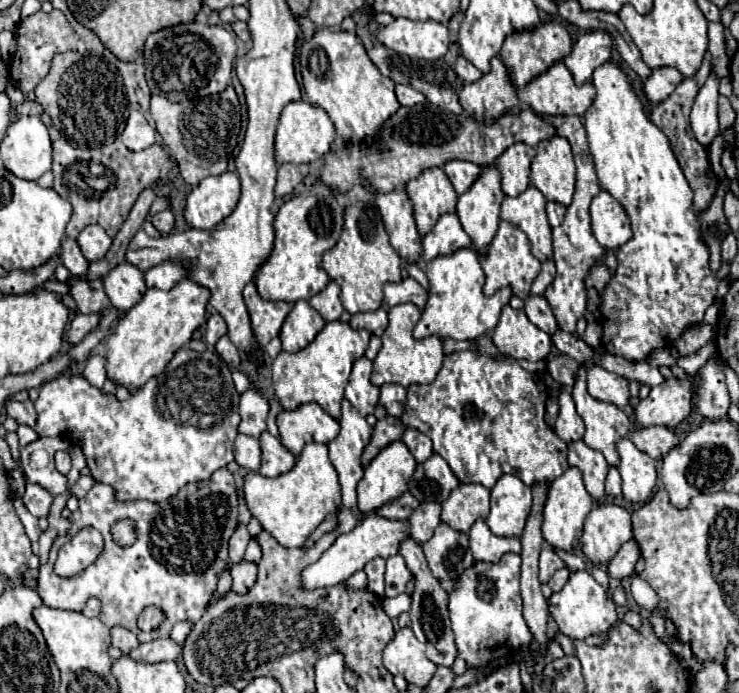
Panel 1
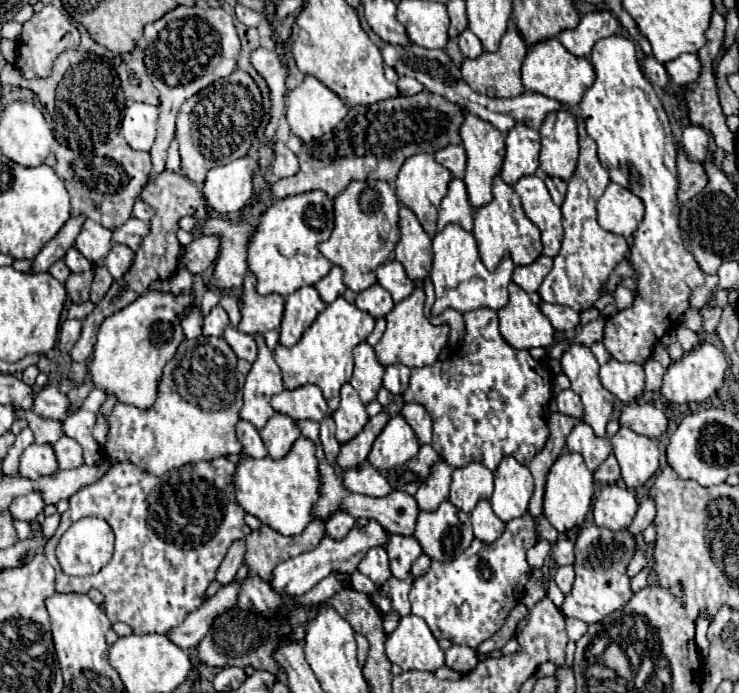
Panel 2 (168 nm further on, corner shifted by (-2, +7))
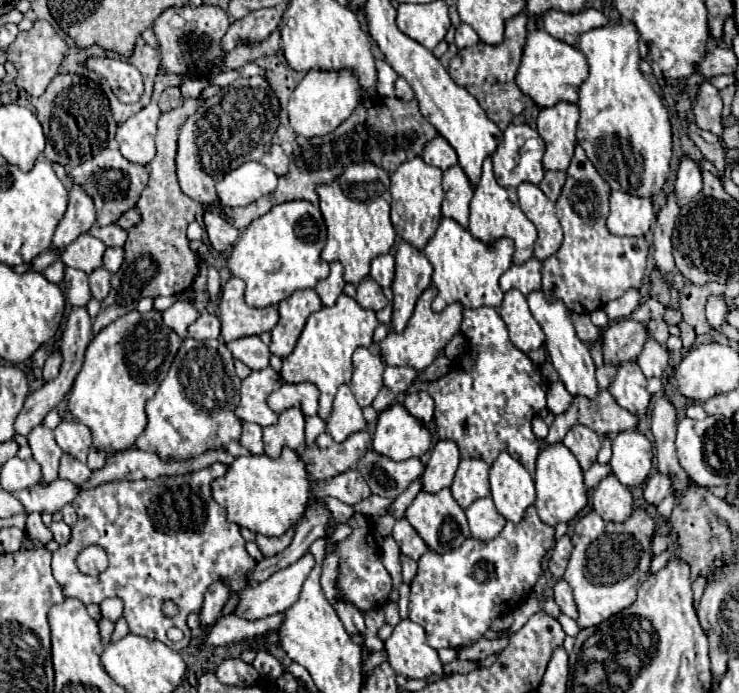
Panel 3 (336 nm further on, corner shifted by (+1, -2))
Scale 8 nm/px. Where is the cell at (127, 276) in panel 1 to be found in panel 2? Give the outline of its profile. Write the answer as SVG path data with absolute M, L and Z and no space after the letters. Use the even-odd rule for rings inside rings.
M113 244L111 252L103 260L113 278L121 278L129 270L131 262L133 262L133 250L127 248L125 244Z

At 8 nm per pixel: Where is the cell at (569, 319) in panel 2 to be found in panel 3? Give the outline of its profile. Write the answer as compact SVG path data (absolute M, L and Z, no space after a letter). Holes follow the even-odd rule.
M572 315L572 325L576 329L576 335L584 343L594 343L600 337L600 329L592 325L588 315Z

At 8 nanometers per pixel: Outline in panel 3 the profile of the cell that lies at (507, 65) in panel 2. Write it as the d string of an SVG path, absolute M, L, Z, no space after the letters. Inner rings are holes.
M526 13L516 15L514 19L510 19L506 23L506 31L504 31L504 41L496 47L492 45L484 45L478 43L472 49L462 49L448 67L450 77L456 81L456 85L468 89L468 93L472 93L472 97L476 97L476 101L480 103L480 107L488 113L488 117L504 131L514 117L518 117L524 107L526 107L526 95L518 89L514 77L522 59L522 51L526 45L526 35L528 35L528 17Z

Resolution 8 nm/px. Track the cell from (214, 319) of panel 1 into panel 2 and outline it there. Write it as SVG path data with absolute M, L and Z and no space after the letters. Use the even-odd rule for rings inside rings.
M221 306L211 308L211 312L203 318L203 334L205 336L221 336L229 326L229 316Z

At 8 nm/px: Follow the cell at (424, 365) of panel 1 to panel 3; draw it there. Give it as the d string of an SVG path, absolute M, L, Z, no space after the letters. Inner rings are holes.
M428 287L420 299L416 301L416 309L406 325L406 329L402 333L396 333L396 331L390 331L380 343L380 355L382 355L382 361L386 365L406 365L406 367L412 367L416 369L418 373L424 371L434 359L436 355L444 349L444 345L460 331L460 313L462 313L462 305L448 305L444 311L440 313L434 313L430 309L430 303L432 299L436 297L436 289L434 287Z

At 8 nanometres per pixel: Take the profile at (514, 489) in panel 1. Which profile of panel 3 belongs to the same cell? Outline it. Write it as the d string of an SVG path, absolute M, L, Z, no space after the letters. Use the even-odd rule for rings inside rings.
M506 451L490 467L490 487L496 511L512 523L520 523L524 511L536 501L532 475Z

